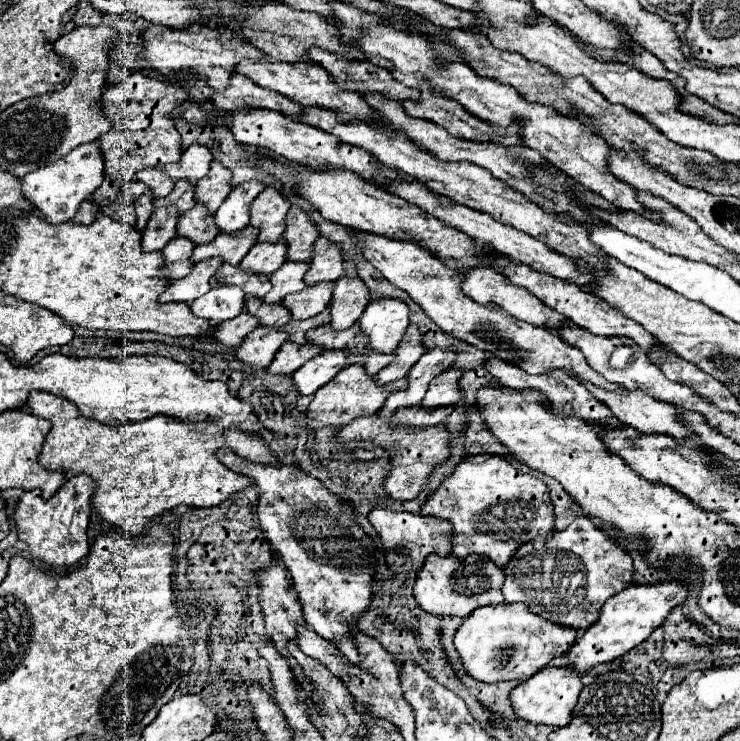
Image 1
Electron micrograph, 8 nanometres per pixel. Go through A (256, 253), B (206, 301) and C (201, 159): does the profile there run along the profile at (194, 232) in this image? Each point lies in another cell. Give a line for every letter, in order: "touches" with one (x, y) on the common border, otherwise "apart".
A: apart
B: apart
C: apart

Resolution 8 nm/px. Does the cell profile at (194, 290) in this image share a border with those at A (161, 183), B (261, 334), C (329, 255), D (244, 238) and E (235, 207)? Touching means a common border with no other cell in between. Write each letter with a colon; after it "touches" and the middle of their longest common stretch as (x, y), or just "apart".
A: apart
B: apart
C: apart
D: touches (209, 258)
E: apart

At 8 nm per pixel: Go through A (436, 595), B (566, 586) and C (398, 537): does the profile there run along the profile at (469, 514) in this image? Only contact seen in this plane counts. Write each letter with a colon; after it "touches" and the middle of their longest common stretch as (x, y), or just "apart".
A: touches (480, 554)
B: touches (527, 542)
C: touches (447, 521)

